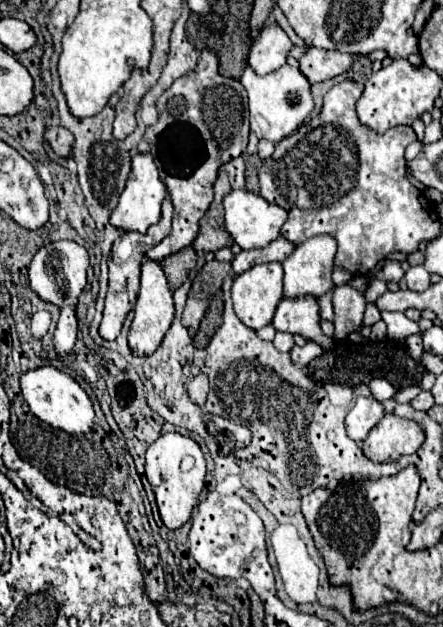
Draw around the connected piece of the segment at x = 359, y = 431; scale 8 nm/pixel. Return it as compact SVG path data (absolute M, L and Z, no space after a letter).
M359 396L355 406L351 408L351 412L345 418L345 430L347 436L355 442L363 442L369 434L369 430L381 420L383 416L383 408L375 398L363 398Z

